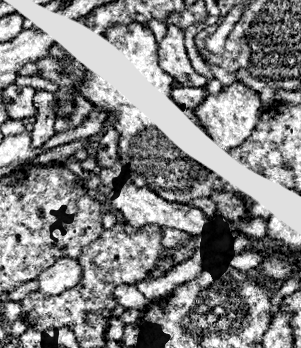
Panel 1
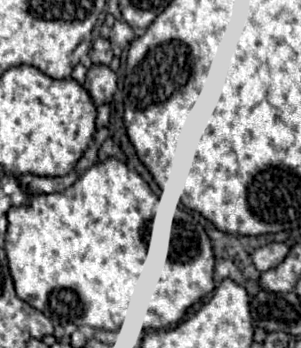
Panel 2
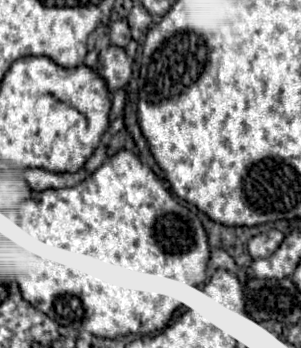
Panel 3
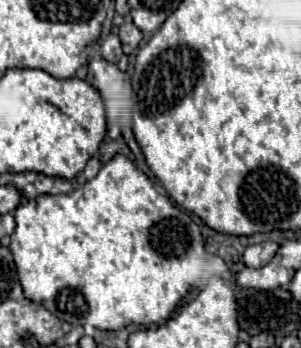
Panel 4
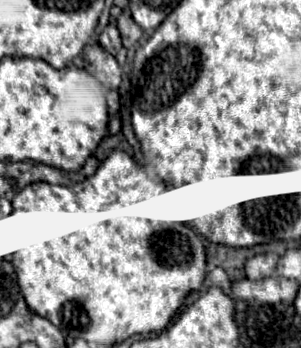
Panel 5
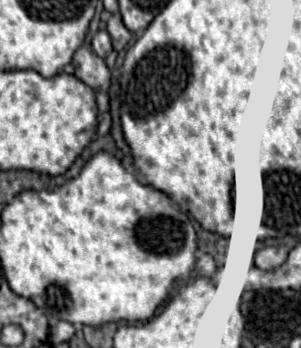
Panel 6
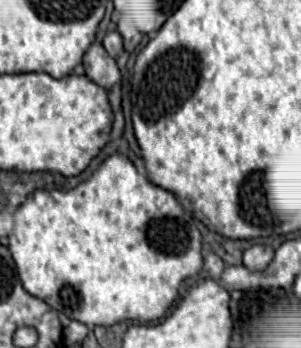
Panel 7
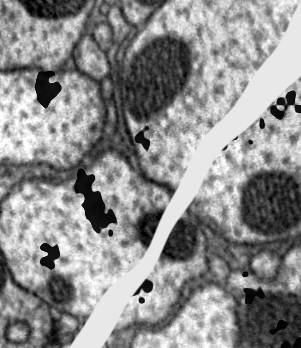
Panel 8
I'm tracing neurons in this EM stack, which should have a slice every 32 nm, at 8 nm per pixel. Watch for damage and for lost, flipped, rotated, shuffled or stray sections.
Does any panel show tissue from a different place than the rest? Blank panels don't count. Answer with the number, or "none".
1

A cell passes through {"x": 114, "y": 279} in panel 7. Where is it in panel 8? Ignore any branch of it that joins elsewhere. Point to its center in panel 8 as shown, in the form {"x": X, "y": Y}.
{"x": 104, "y": 244}

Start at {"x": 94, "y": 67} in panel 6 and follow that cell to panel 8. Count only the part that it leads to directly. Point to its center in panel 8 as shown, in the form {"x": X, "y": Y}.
{"x": 90, "y": 59}

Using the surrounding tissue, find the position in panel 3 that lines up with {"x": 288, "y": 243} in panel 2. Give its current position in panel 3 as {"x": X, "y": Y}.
{"x": 284, "y": 231}

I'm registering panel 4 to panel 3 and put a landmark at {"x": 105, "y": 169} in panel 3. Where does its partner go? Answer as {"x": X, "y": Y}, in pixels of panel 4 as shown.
{"x": 101, "y": 176}

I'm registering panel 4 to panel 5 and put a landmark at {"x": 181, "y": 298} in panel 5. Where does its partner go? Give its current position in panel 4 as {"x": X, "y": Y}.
{"x": 180, "y": 291}

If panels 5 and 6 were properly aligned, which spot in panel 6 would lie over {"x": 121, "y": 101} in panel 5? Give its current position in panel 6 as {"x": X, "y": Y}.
{"x": 110, "y": 104}

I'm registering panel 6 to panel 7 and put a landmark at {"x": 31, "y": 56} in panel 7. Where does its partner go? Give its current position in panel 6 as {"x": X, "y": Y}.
{"x": 21, "y": 55}

